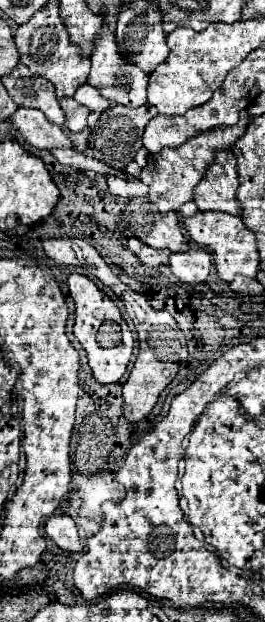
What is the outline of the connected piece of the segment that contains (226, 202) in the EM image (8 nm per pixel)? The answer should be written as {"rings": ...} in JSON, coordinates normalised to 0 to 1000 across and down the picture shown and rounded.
{"rings":[[[819,243],[811,259],[774,272],[766,288],[736,301],[728,323],[751,339],[842,339],[902,346],[894,310],[894,259],[872,243]]]}

